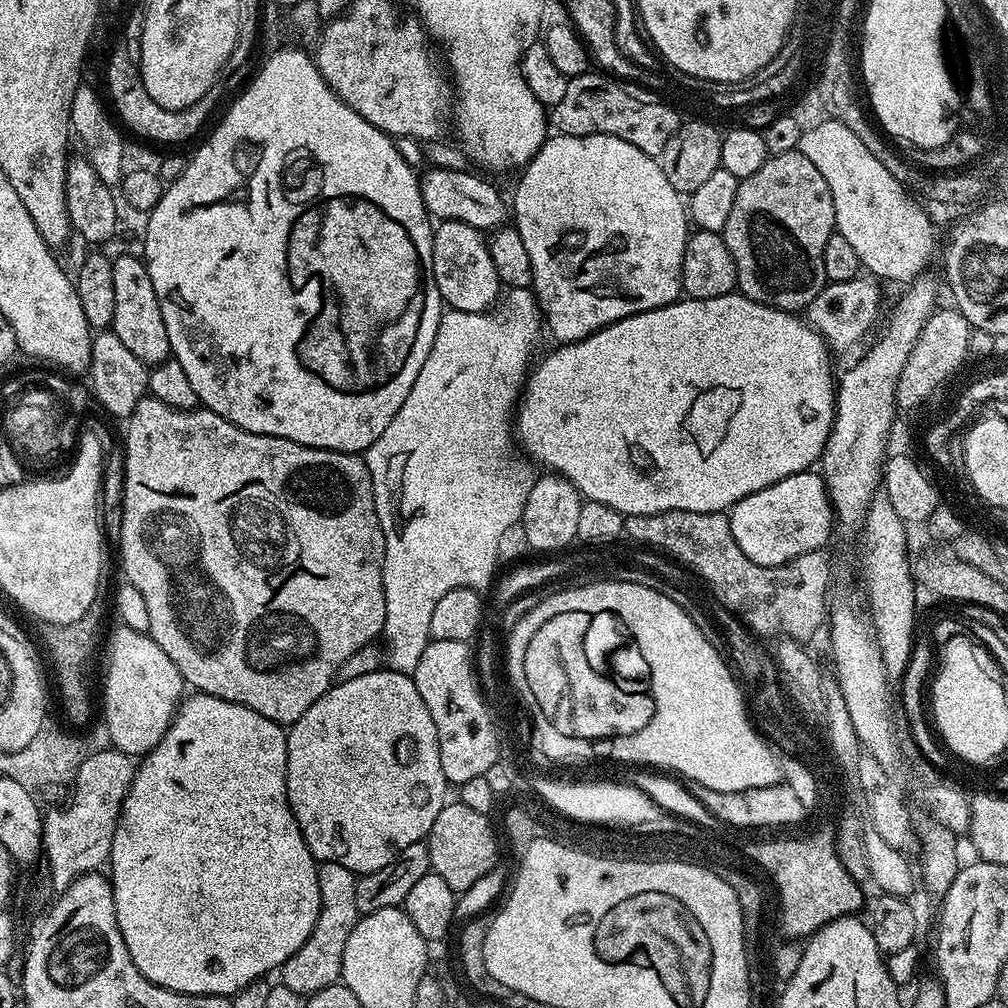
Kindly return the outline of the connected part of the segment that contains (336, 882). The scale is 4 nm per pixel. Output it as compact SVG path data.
M323 862L317 867L316 873L320 909L314 922L314 930L303 946L278 970L279 983L305 998L318 990L326 990L326 986L337 983L343 977L342 958L346 954L346 942L350 942L350 934L361 917L358 905L354 903L357 873L346 870L346 866L338 862Z

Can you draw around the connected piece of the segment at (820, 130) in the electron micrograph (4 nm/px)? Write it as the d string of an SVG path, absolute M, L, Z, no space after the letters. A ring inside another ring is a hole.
M828 118L814 130L801 131L798 151L810 158L822 178L826 178L834 198L836 231L854 246L861 265L881 281L917 279L932 252L932 220L889 170L866 150L862 138L839 120Z

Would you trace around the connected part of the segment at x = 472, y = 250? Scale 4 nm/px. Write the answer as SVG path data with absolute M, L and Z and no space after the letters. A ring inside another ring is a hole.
M442 220L435 225L432 233L432 269L441 301L449 309L487 313L501 295L502 285L485 233L466 222Z

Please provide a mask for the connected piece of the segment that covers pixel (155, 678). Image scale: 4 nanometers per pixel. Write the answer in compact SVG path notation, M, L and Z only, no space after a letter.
M125 626L118 627L108 640L108 669L104 672L104 717L102 723L109 730L111 747L133 758L143 757L158 742L172 725L180 701L186 692L186 685L178 666L166 658L166 650L158 646L151 636L136 632Z

